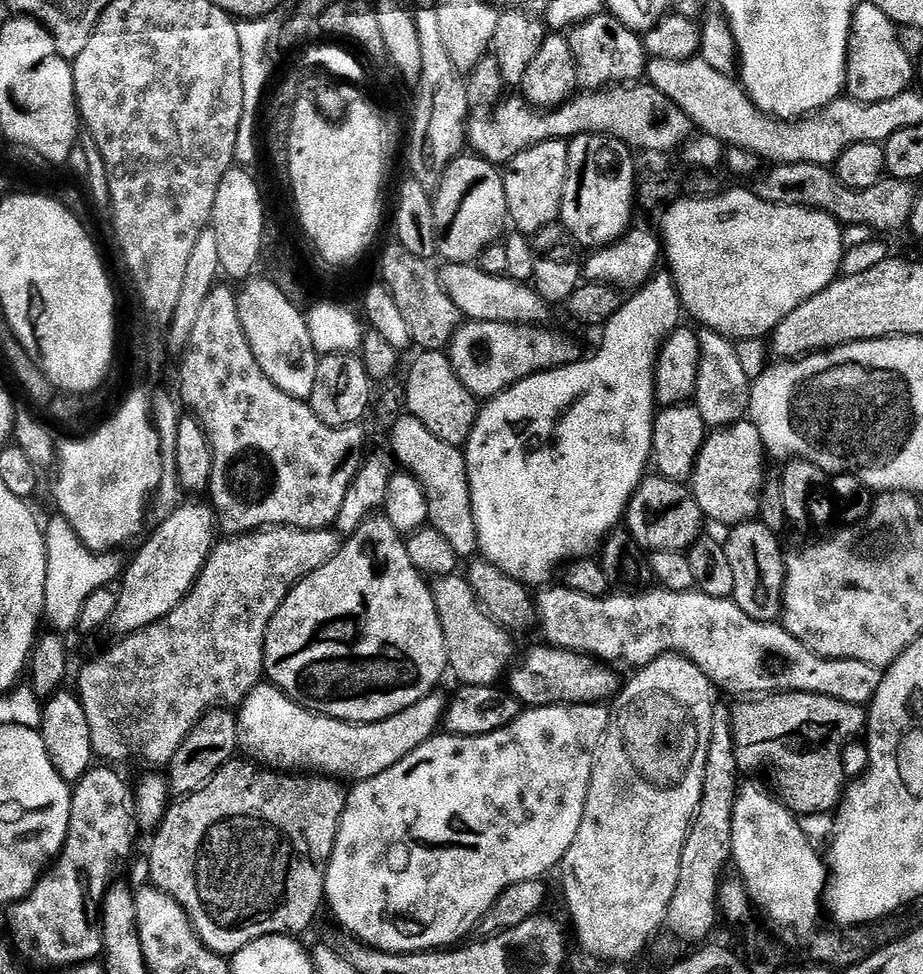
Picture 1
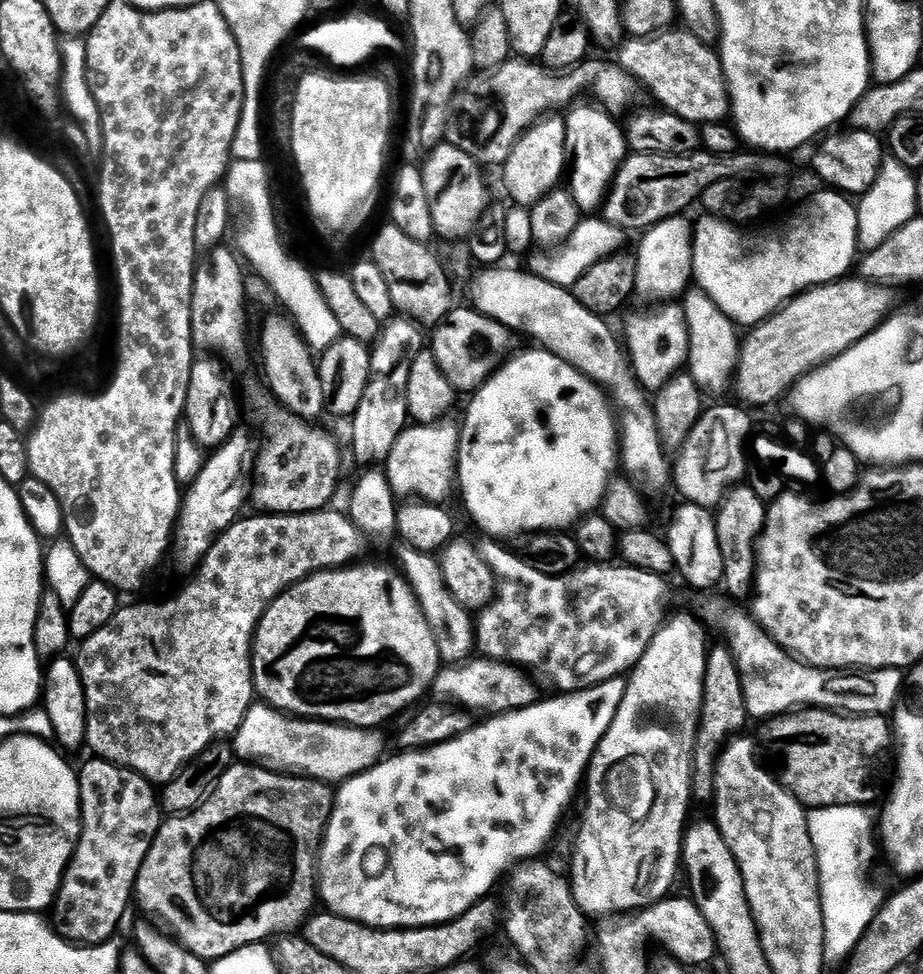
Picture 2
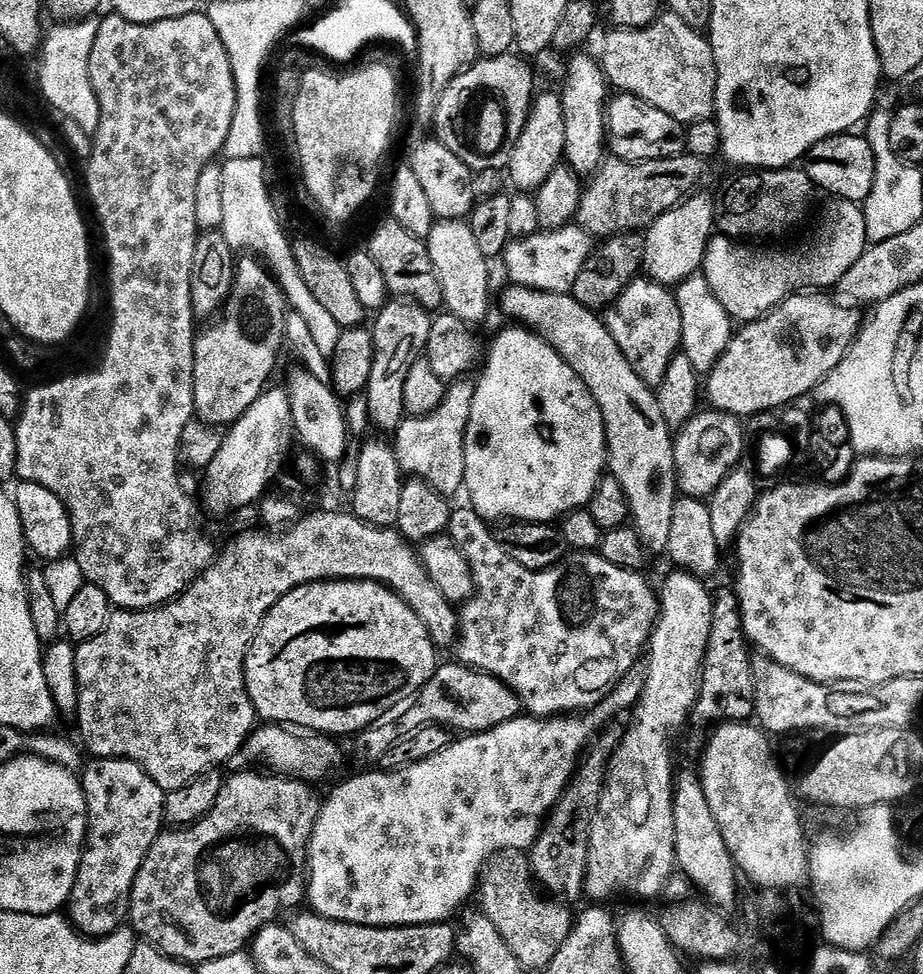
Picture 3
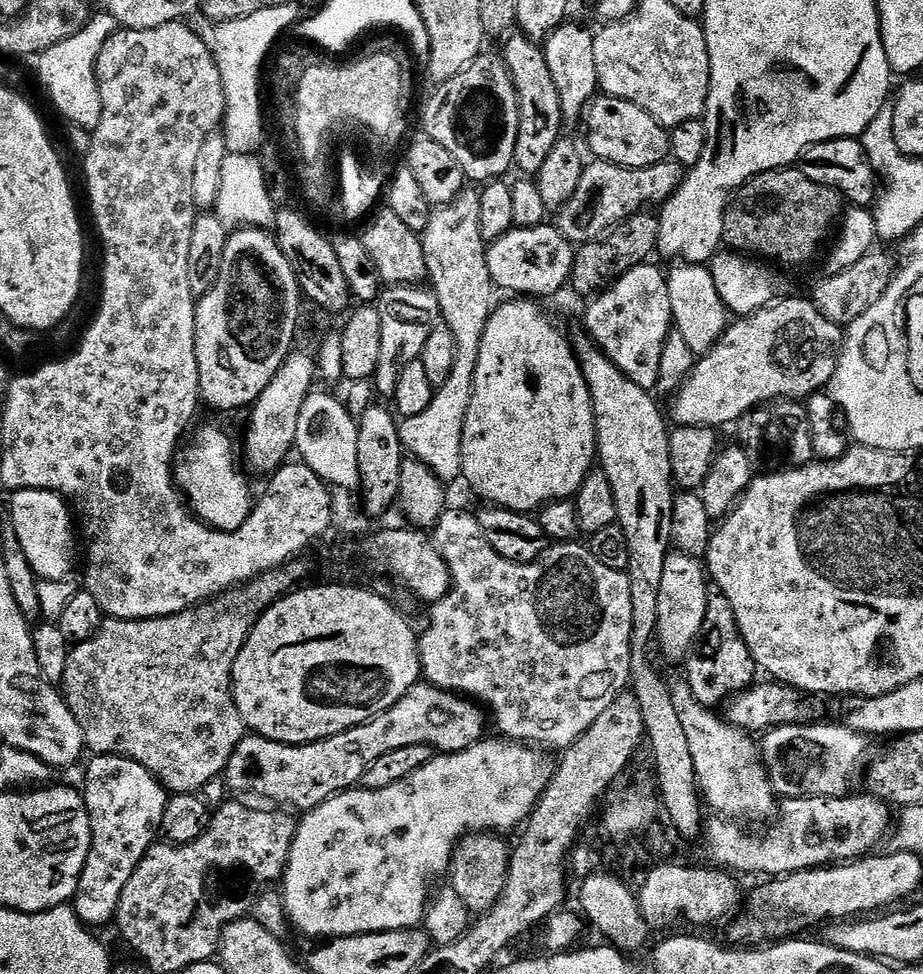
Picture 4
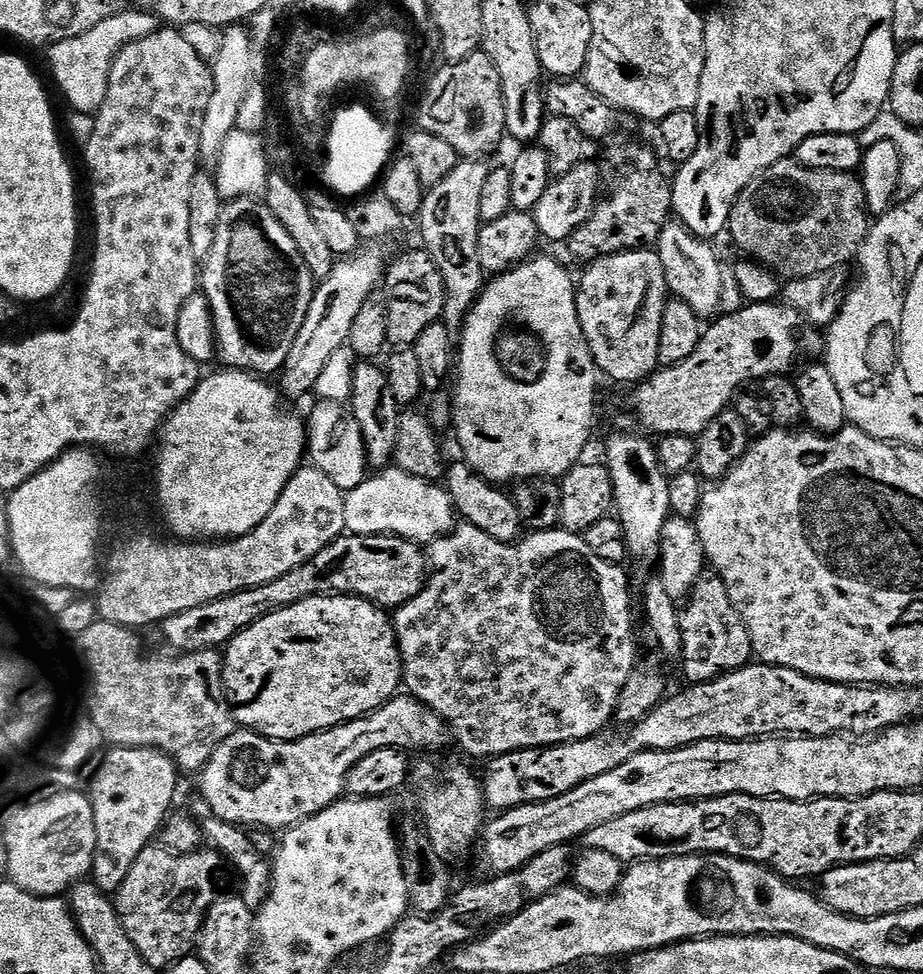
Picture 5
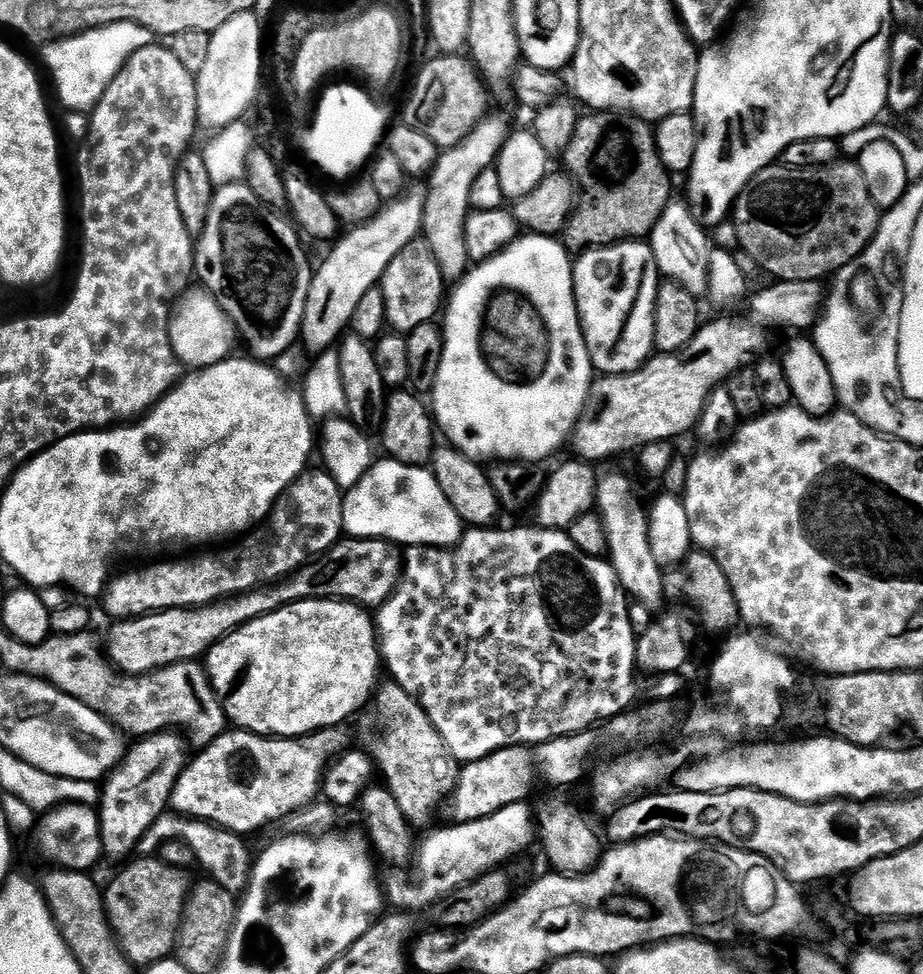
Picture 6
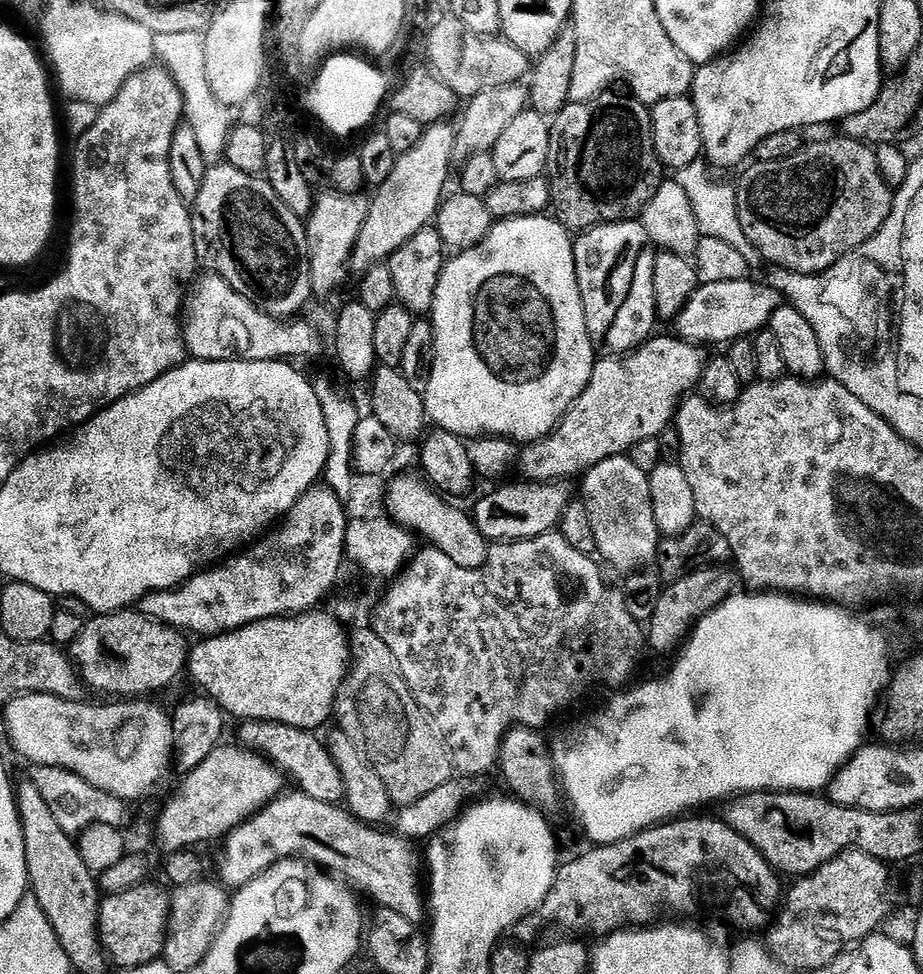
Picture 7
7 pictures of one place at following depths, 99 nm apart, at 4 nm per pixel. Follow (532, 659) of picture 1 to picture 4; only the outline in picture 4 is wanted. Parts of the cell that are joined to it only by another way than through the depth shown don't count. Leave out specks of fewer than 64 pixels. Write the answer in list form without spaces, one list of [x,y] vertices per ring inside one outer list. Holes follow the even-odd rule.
[[[421,682],[398,698],[390,710],[325,740],[315,740],[309,744],[283,744],[277,740],[267,740],[265,736],[245,735],[230,758],[226,777],[229,786],[236,792],[257,792],[273,800],[276,803],[273,805],[311,810],[339,792],[357,787],[363,781],[366,770],[370,770],[370,766],[374,766],[374,762],[378,762],[378,758],[390,750],[429,744],[440,754],[461,752],[485,739],[484,727],[487,724],[489,727],[489,717],[477,701],[461,693],[448,692],[445,688]]]

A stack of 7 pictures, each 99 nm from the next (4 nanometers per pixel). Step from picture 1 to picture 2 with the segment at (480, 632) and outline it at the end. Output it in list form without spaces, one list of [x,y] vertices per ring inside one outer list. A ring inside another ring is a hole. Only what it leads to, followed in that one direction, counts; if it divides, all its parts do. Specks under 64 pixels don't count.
[[[407,546],[401,549],[399,567],[422,606],[422,614],[426,614],[426,622],[430,622],[430,630],[438,642],[441,661],[448,666],[467,661],[473,655],[474,645],[477,643],[473,613],[462,607],[454,598],[454,594],[450,594],[444,581],[442,566],[433,553],[419,552],[416,548]]]

